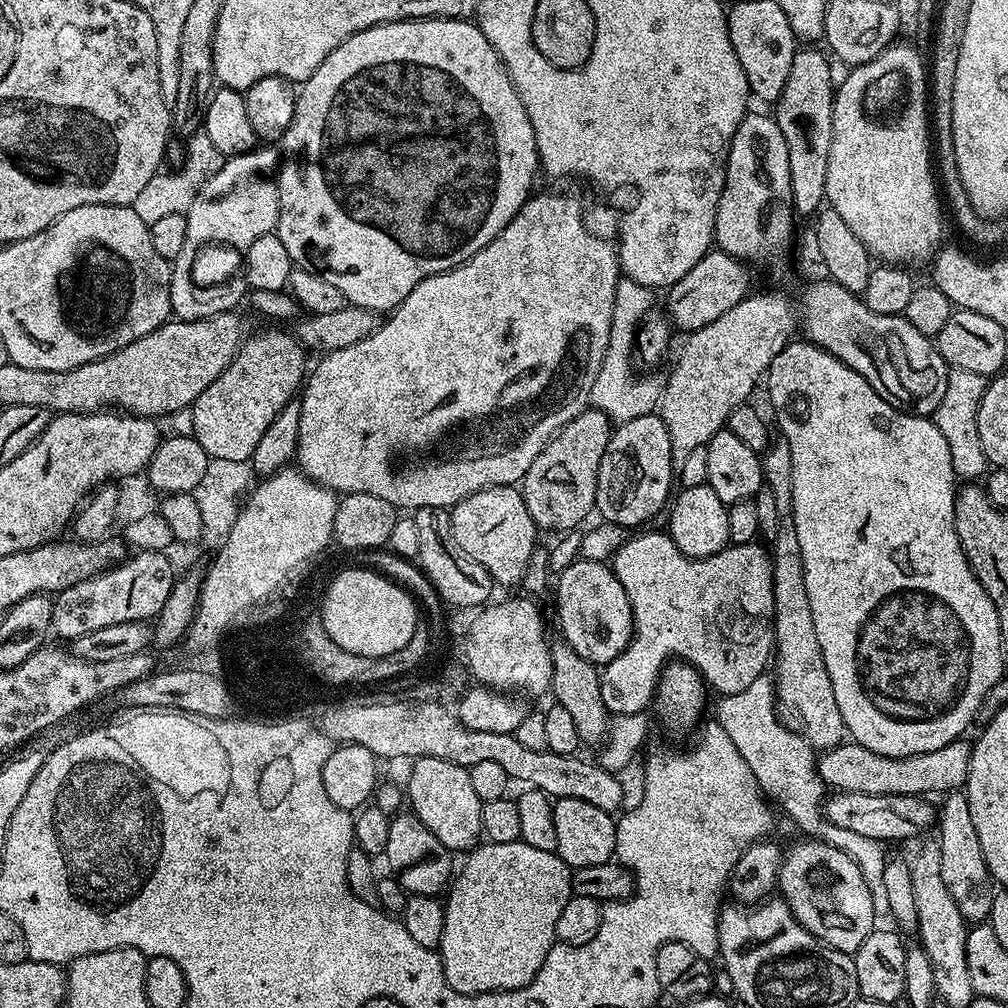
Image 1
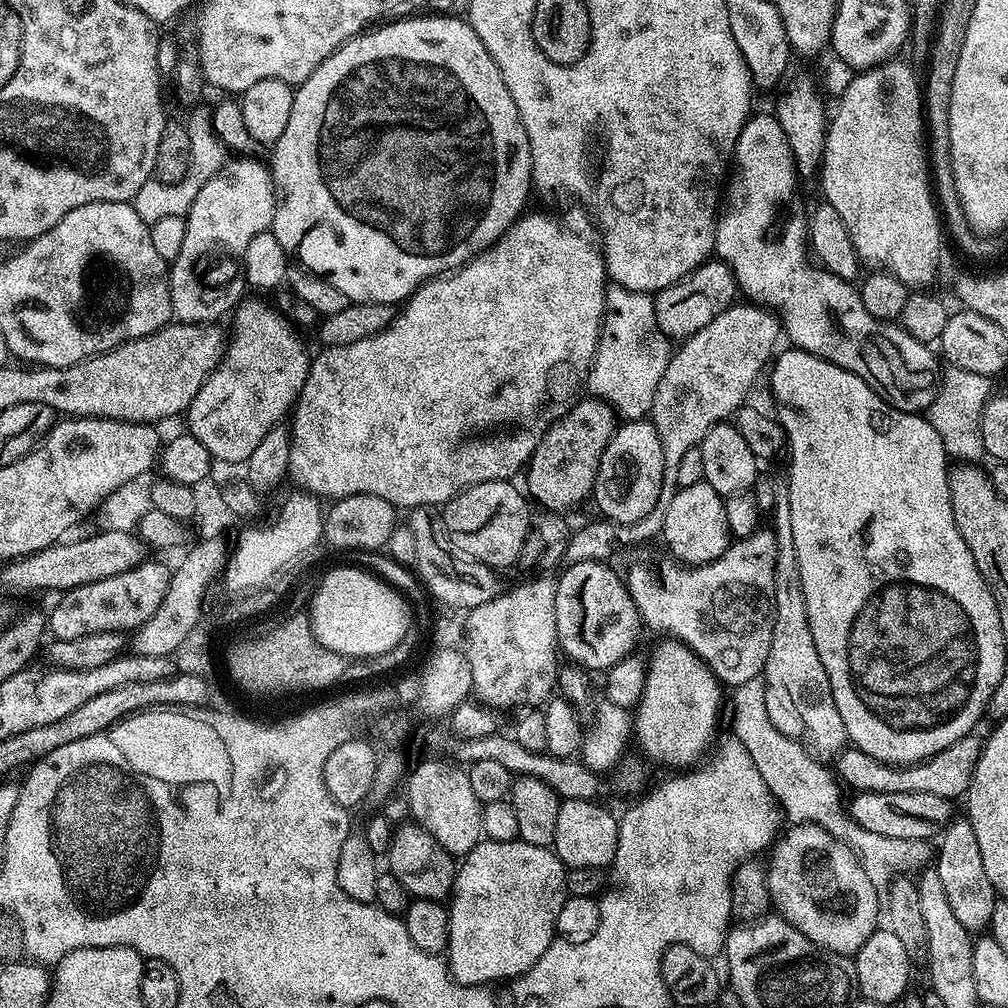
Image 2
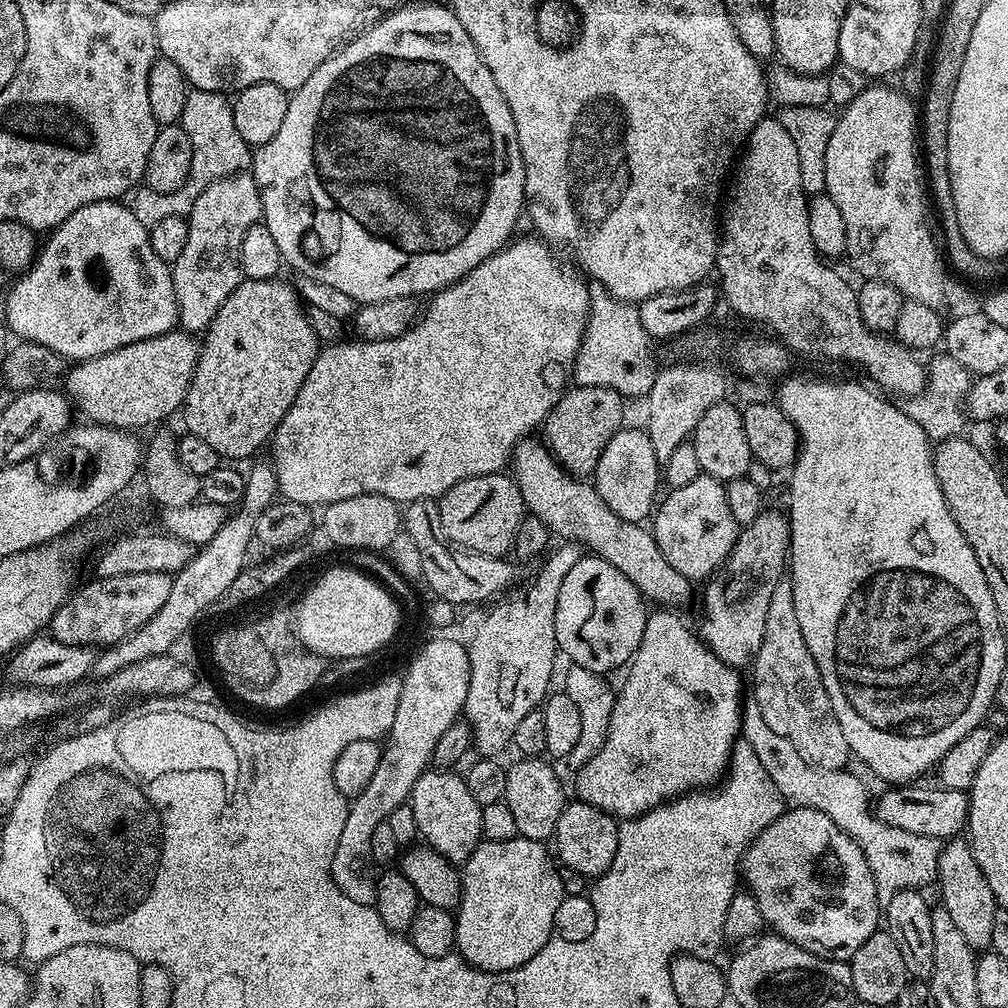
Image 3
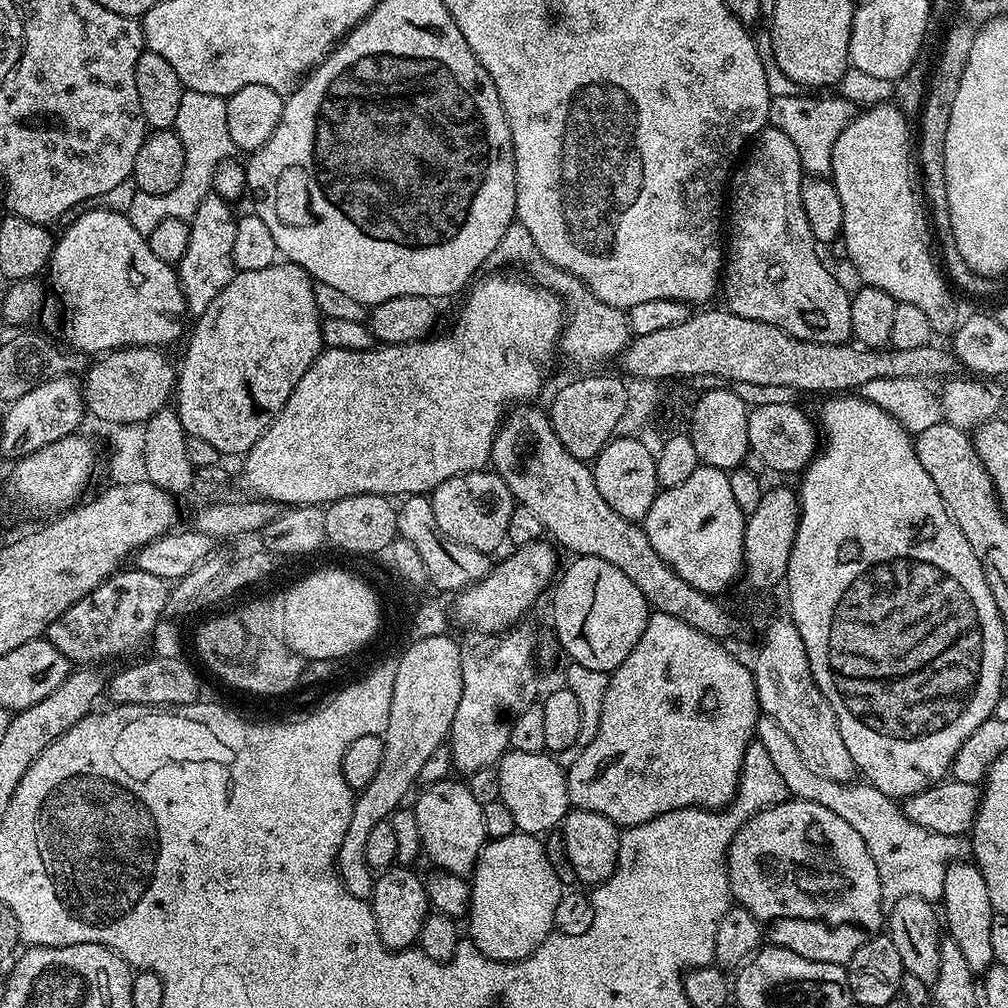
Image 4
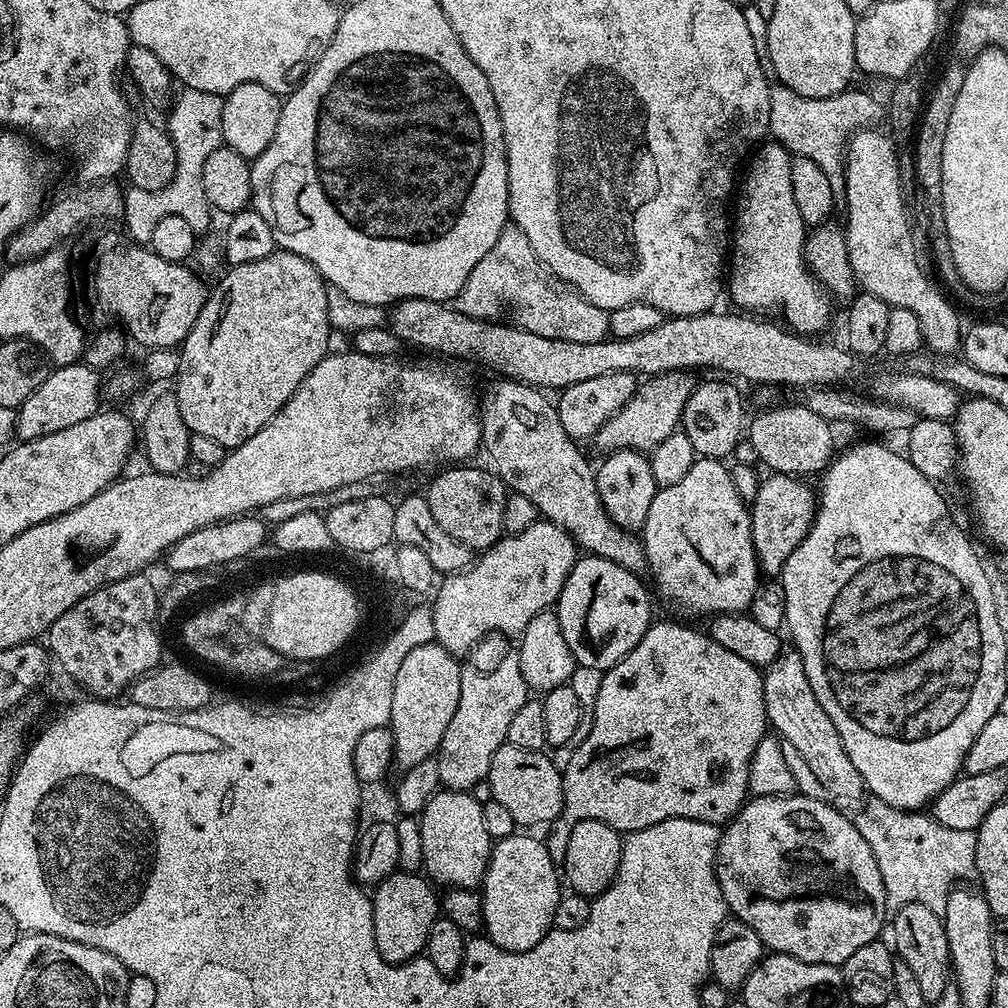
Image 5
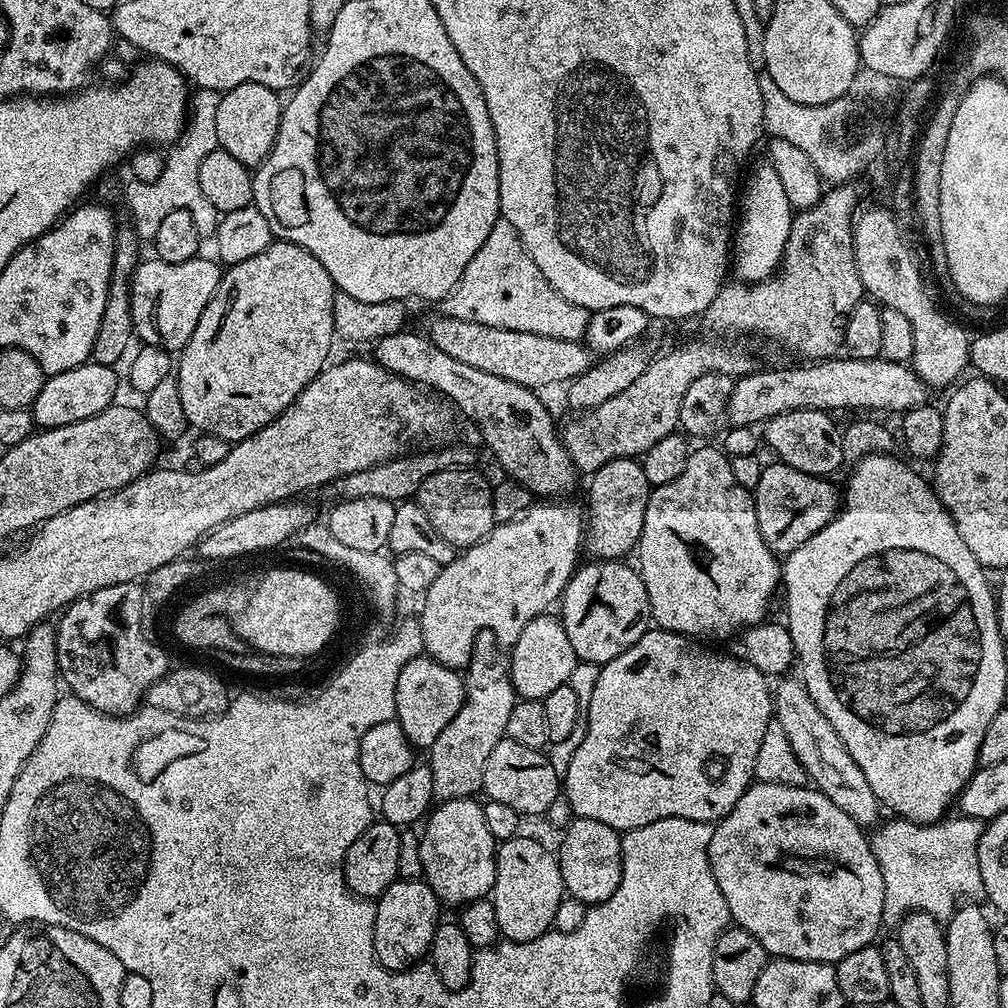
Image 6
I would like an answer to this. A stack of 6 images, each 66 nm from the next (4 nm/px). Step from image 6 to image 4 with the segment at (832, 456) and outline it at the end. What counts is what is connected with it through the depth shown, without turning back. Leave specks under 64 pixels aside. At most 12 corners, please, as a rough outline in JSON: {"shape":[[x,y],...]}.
{"shape":[[799,403],[758,405],[748,446],[765,469],[803,473],[818,424]]}

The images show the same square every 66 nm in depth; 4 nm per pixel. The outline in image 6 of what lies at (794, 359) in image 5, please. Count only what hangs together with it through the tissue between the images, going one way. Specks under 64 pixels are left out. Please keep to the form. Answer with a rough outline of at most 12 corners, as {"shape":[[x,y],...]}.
{"shape":[[462,322],[426,329],[474,370],[541,390],[594,363],[579,340]]}

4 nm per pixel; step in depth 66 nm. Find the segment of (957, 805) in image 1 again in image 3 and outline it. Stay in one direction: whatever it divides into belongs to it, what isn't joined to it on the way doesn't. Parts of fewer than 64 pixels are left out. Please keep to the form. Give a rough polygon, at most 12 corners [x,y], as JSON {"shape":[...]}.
{"shape":[[967,839],[941,847],[939,903],[991,949],[998,905]]}

